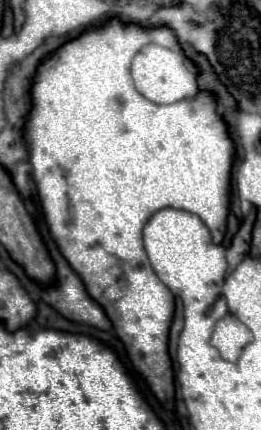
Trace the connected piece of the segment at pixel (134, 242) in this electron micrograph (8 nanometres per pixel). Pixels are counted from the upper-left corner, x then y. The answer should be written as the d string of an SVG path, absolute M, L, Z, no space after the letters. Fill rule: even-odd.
M115 18L97 30L87 30L81 38L59 48L39 66L31 92L33 110L29 114L25 138L29 144L33 178L37 182L38 202L51 236L55 238L61 254L69 260L71 268L85 282L87 292L101 302L105 310L111 310L113 314L119 310L119 314L123 314L123 310L129 308L129 312L125 312L129 320L121 322L125 330L121 328L119 336L125 342L131 366L145 378L149 390L161 406L165 410L173 410L175 386L167 340L175 300L171 290L157 278L149 264L143 248L143 228L155 212L163 208L179 208L197 214L207 224L213 242L219 244L225 234L231 192L229 178L235 152L211 94L201 92L195 100L155 104L135 90L131 60L139 48L149 42L157 42L172 52L181 52L177 38L173 38L169 30L143 30L135 24L121 24Z

